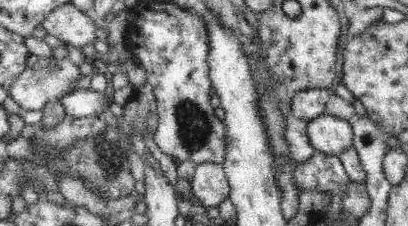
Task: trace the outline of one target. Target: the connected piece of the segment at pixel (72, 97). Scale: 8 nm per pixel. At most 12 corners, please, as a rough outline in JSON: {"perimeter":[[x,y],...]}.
{"perimeter":[[70,90],[60,98],[66,115],[97,115],[109,106],[105,93]]}

